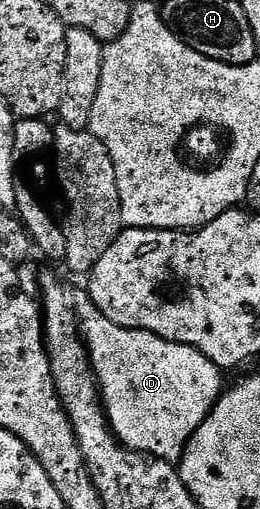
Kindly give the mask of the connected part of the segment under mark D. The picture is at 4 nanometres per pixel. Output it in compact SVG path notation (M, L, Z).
M89 303L83 305L83 309L79 308L76 313L80 322L80 336L84 342L85 352L88 354L94 379L98 383L98 392L100 394L102 408L106 414L106 420L110 423L111 433L117 437L119 445L123 445L126 449L131 449L134 453L140 453L160 461L177 462L179 458L181 458L182 453L186 450L186 444L190 442L190 436L197 431L200 427L200 423L204 423L204 419L214 410L214 404L217 403L219 397L222 396L224 392L224 384L222 385L222 377L224 377L223 370L215 367L200 351L196 351L196 347L169 341L163 337L158 337L155 333L149 333L143 329L125 329L109 321L94 305Z

